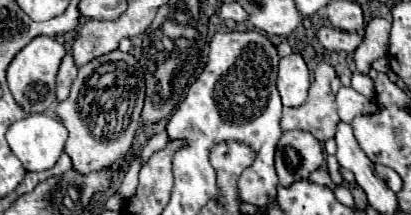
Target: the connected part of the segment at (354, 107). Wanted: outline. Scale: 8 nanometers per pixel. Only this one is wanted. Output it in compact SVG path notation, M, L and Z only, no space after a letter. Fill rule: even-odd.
M341 88L337 92L337 112L343 122L351 122L355 116L371 114L375 110L375 104L369 98L355 92L353 88Z

